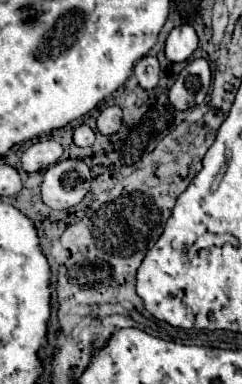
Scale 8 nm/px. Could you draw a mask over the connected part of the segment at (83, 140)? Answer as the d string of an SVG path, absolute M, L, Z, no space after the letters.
M80 125L76 131L74 131L74 143L78 147L90 147L94 143L94 131L88 127L88 125Z

